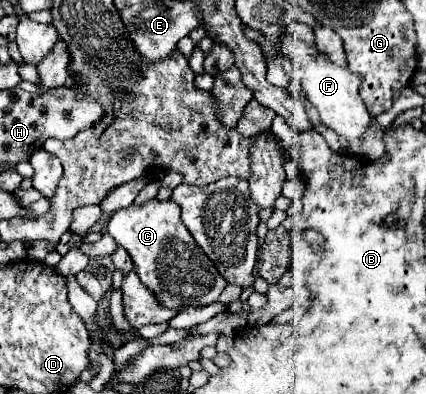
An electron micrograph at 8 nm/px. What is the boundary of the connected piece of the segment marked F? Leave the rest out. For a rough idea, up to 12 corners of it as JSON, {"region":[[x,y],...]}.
{"region":[[280,40],[322,122],[362,156],[370,114],[362,82],[316,46]]}

